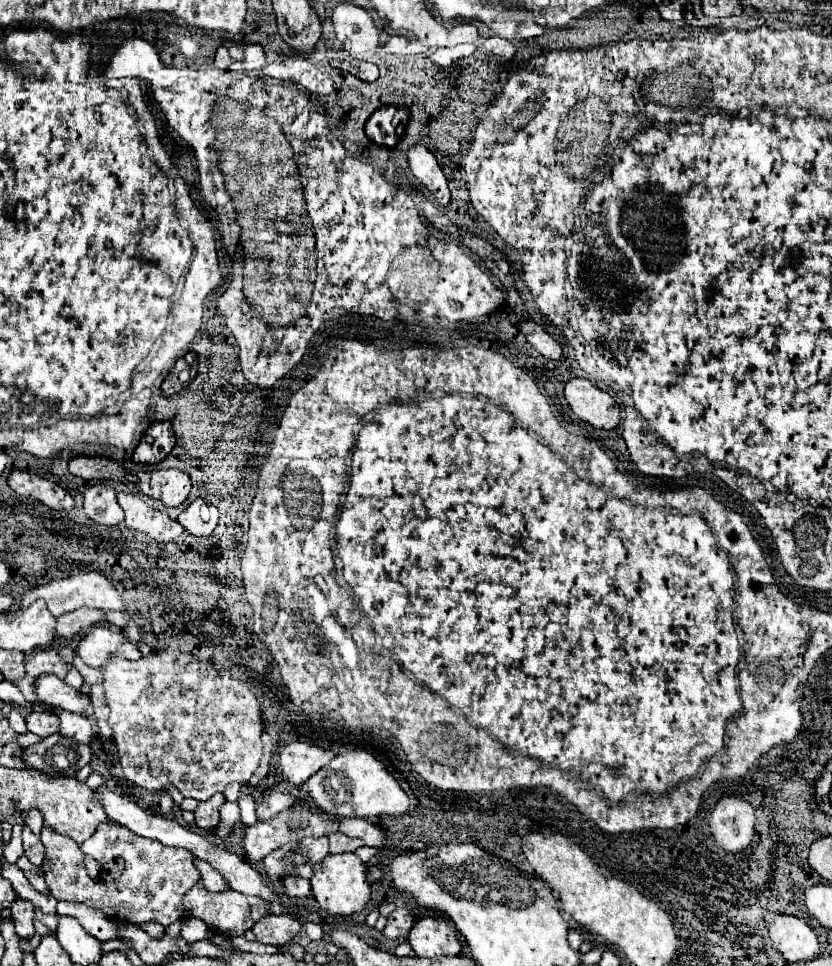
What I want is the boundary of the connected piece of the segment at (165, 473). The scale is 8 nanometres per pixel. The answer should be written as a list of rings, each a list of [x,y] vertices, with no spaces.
[[[175,469],[141,471],[139,479],[139,491],[151,499],[161,501],[167,507],[181,507],[191,491],[189,475]]]

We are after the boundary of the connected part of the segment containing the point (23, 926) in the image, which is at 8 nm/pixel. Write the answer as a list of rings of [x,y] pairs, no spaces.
[[[17,899],[11,905],[11,919],[15,923],[15,931],[19,937],[29,939],[33,937],[35,929],[33,929],[33,903],[27,899]]]

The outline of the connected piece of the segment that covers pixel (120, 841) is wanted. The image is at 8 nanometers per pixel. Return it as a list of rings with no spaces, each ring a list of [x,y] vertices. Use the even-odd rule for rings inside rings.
[[[113,821],[101,823],[95,835],[83,843],[57,831],[43,829],[41,843],[45,845],[43,871],[51,895],[57,901],[73,901],[99,909],[117,921],[159,921],[165,927],[175,923],[183,917],[183,895],[199,879],[199,871],[195,869],[189,851],[139,837]],[[89,857],[101,863],[99,871],[93,875],[89,875]]]

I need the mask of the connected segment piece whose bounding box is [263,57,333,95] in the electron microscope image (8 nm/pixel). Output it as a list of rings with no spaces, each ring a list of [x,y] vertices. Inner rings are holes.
[[[285,59],[285,61],[275,61],[267,63],[263,67],[265,75],[271,75],[275,79],[291,81],[297,83],[305,89],[309,89],[315,95],[327,95],[333,91],[333,81],[329,75],[325,75],[321,69],[317,69],[311,61],[307,59]]]

